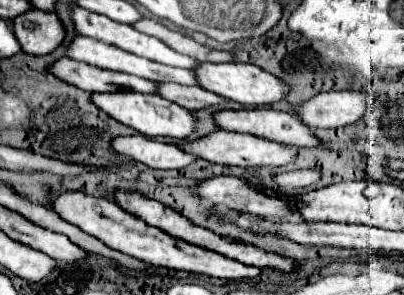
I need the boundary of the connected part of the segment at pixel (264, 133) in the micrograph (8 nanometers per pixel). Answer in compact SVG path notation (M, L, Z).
M240 109L240 111L216 111L214 123L218 129L236 131L236 133L248 133L254 137L262 137L268 141L284 143L284 145L296 145L296 147L316 147L320 141L300 123L296 117L284 111L272 111L272 109Z

